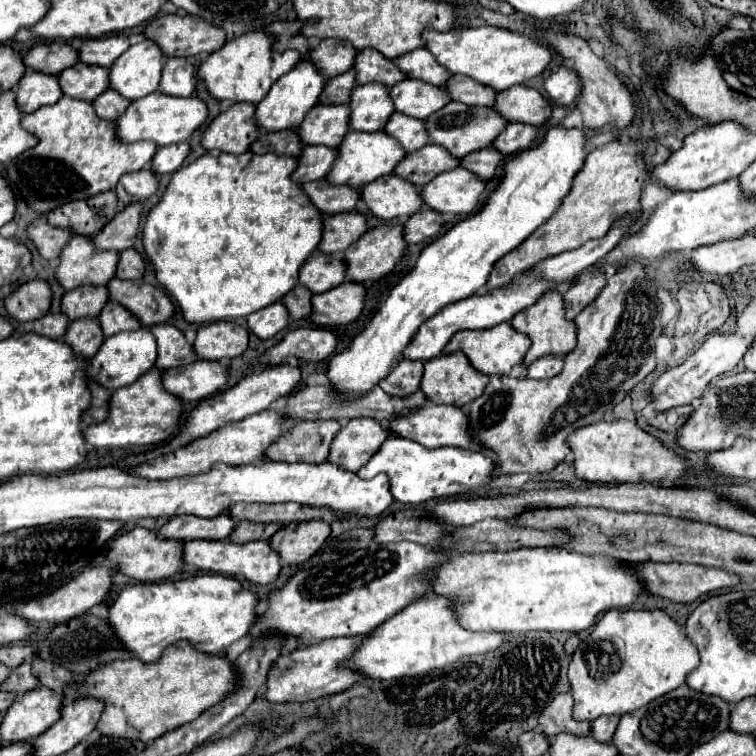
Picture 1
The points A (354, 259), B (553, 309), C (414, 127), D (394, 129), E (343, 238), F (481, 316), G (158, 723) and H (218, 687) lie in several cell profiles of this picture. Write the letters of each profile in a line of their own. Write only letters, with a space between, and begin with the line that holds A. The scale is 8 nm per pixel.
A
B
C D
E
F
G H

